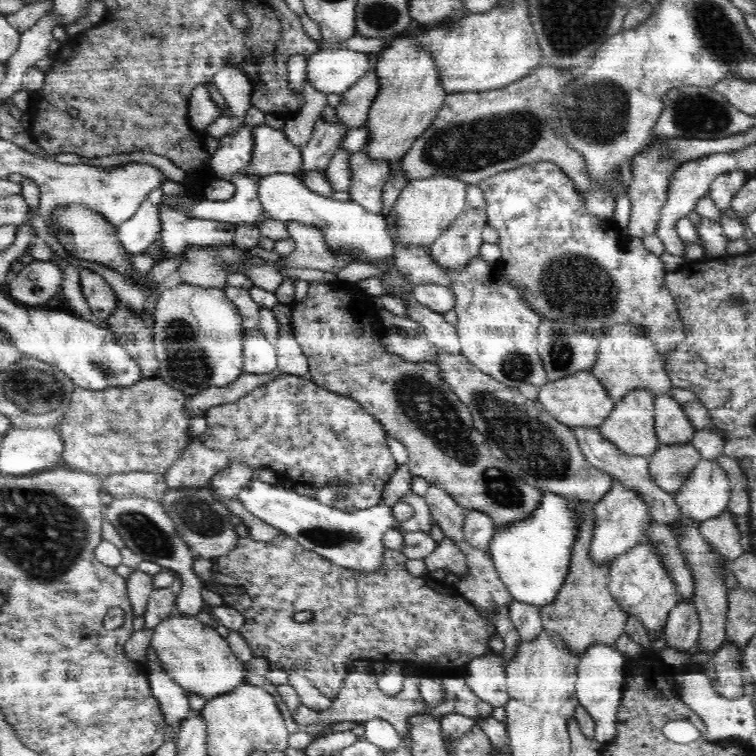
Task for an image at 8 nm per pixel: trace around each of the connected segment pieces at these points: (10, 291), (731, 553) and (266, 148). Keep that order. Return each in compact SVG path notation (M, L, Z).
M32 261L11 276L4 291L15 303L35 308L56 295L62 284L62 271L49 261Z
M726 510L720 516L702 521L698 527L704 540L708 541L708 546L724 560L729 562L745 553L740 542L741 532L730 511Z
M264 124L250 130L253 132L255 145L251 164L245 174L262 177L275 173L295 174L301 170L301 148L292 145L282 129L274 130Z

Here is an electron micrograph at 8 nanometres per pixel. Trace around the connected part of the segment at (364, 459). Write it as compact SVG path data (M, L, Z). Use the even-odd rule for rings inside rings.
M284 373L280 378L244 393L235 401L207 408L204 415L208 428L184 448L184 454L164 474L170 489L206 488L210 479L230 462L243 462L254 470L257 467L271 468L281 480L302 482L317 488L330 481L344 483L348 488L332 507L352 512L381 504L384 485L398 466L386 441L386 429L376 420L376 416L368 413L359 402L330 392L311 382L308 377Z

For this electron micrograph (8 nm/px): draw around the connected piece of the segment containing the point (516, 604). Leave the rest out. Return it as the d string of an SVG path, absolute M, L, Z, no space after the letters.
M514 599L514 602L510 602L507 607L510 622L518 630L522 641L528 642L528 640L540 638L544 627L538 606L527 604L526 602L522 603Z

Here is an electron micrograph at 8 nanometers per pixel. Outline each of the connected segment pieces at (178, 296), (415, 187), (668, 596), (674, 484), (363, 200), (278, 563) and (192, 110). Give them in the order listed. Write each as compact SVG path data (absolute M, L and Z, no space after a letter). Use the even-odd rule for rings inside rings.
M182 282L172 288L160 290L154 310L153 343L159 362L157 377L182 394L196 396L210 386L224 388L243 374L243 326L239 310L228 300L224 290L202 288Z
M442 175L408 182L392 206L396 211L399 242L403 246L420 245L429 248L464 210L468 185L460 179Z
M638 543L611 562L609 590L627 616L636 616L642 621L653 640L660 638L670 612L680 601L676 584L652 543Z
M691 441L682 445L661 444L649 457L649 473L662 490L674 494L702 459Z
M365 152L354 153L350 160L352 186L348 192L352 200L368 212L382 215L382 190L391 174L391 166L382 160L373 160Z
M280 532L276 538L272 538L270 542L260 542L252 539L252 537L239 537L234 550L230 550L228 554L218 557L212 561L212 576L209 581L210 584L220 584L224 586L234 586L244 589L242 594L232 594L232 592L222 594L224 605L240 612L245 619L245 624L240 627L238 631L242 637L247 640L253 655L256 657L264 657L268 659L269 667L276 665L284 669L284 672L298 673L308 678L312 685L314 685L322 694L326 695L330 700L336 700L338 692L342 688L344 680L351 671L354 661L380 661L387 667L405 668L411 666L411 674L416 676L434 677L443 680L454 674L457 667L468 664L473 658L478 658L488 653L493 653L489 647L489 640L491 637L498 635L496 627L490 623L490 620L484 619L476 608L472 607L468 600L464 599L453 587L449 587L444 583L439 583L435 578L429 576L413 576L406 570L406 561L409 558L402 553L402 551L387 549L384 556L384 562L380 566L381 570L375 574L364 575L356 571L344 569L341 566L332 564L327 558L320 556L314 552L306 550L296 539L290 535ZM308 611L312 617L309 624L301 624L294 621L294 614L296 612Z
M208 85L194 88L189 101L189 118L191 126L202 134L208 134L209 127L221 118L221 108L211 98Z

